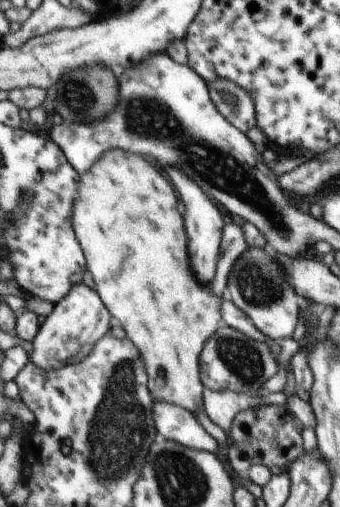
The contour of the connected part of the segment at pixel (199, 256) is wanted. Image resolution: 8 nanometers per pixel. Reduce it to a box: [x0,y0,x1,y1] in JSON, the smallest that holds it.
[167,168,226,285]

